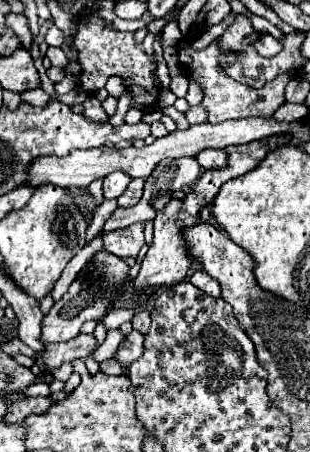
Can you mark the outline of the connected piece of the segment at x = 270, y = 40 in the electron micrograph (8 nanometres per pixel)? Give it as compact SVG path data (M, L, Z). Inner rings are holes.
M264 33L264 35L260 35L256 47L258 47L258 53L262 57L274 57L282 49L282 43L278 43L278 39L274 39L272 35Z

